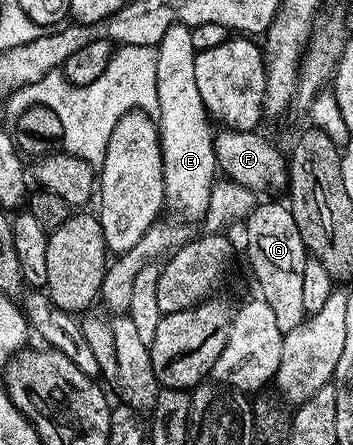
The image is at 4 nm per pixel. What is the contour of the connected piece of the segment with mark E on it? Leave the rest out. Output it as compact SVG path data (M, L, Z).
M182 24L174 25L166 25L163 40L159 40L156 47L158 108L155 121L161 136L165 200L170 211L173 209L185 218L201 220L209 207L211 192L219 174L213 147L215 132L211 127L209 112L203 104L203 96L199 96L199 84L195 84L197 50L191 44L191 29Z

